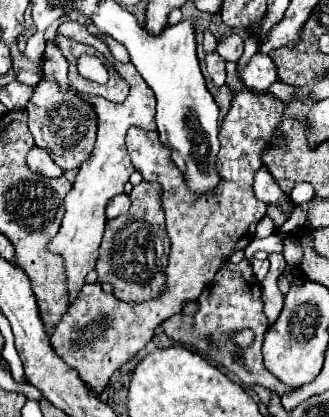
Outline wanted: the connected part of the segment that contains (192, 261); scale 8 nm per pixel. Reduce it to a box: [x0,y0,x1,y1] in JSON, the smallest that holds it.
[51,89,283,393]

